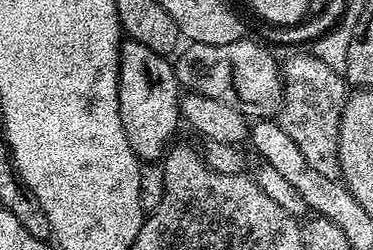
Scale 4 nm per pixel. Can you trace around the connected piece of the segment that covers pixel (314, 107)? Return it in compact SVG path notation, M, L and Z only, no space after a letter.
M312 54L293 56L280 65L283 81L283 95L279 109L279 123L288 137L303 150L303 158L319 170L319 174L327 174L327 178L338 179L341 174L341 159L337 157L339 142L339 126L341 113L345 110L347 81L342 73L331 70L327 62L323 62Z

